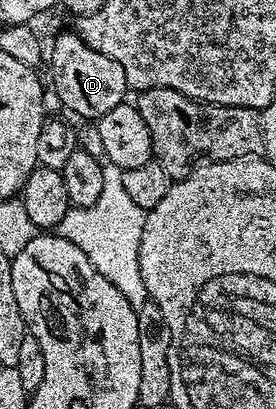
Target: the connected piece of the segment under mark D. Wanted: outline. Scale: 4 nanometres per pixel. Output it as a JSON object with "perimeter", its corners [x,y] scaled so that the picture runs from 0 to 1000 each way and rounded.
{"perimeter":[[[275,78],[210,83],[196,93],[196,115],[174,122],[174,161],[196,188],[196,220],[210,240],[268,279],[297,289],[351,293],[377,274],[406,274],[460,237],[464,213],[449,166],[420,156],[377,127],[348,127],[348,117],[319,117],[304,98]]]}

